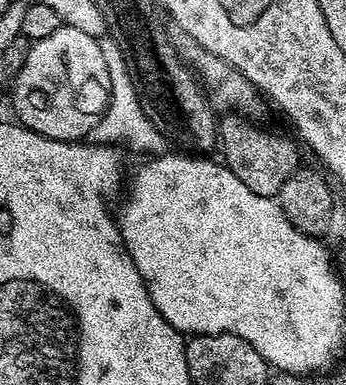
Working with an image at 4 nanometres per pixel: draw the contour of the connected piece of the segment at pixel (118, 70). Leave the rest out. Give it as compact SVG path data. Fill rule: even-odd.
M105 37L100 40L103 49L103 61L107 61L107 73L109 74L109 104L101 119L93 126L87 139L90 143L107 143L110 145L122 145L126 143L137 151L146 151L149 157L166 154L167 140L159 129L143 113L143 109L137 100L137 90L133 87L133 78L129 76L130 66L125 61L125 55L117 48L117 40Z

